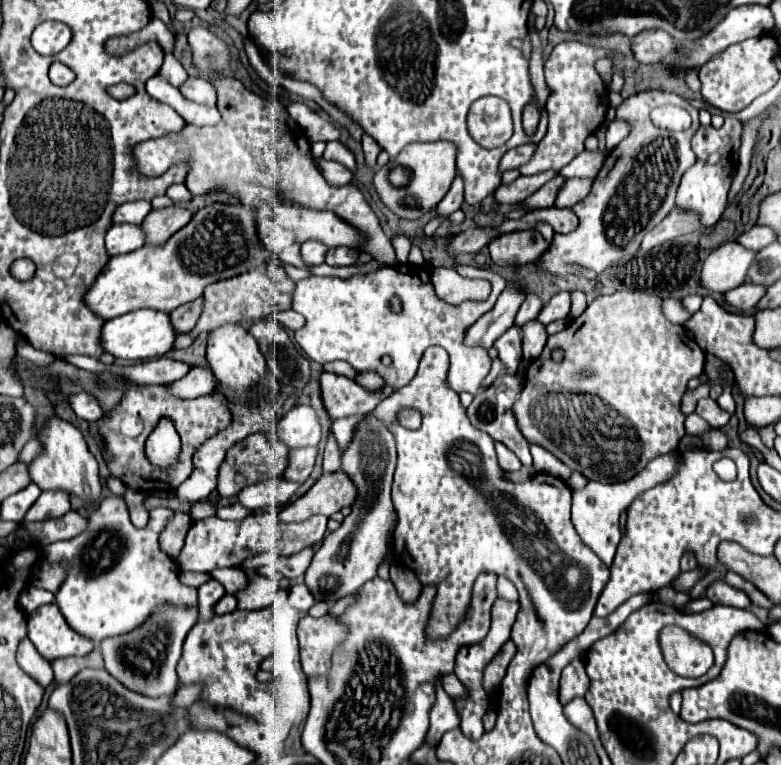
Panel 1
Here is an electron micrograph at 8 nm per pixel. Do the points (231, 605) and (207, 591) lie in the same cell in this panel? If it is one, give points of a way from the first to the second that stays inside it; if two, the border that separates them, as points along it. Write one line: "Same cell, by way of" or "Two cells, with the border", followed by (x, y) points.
Two cells, with the border (214, 614), (213, 607), (226, 594)

